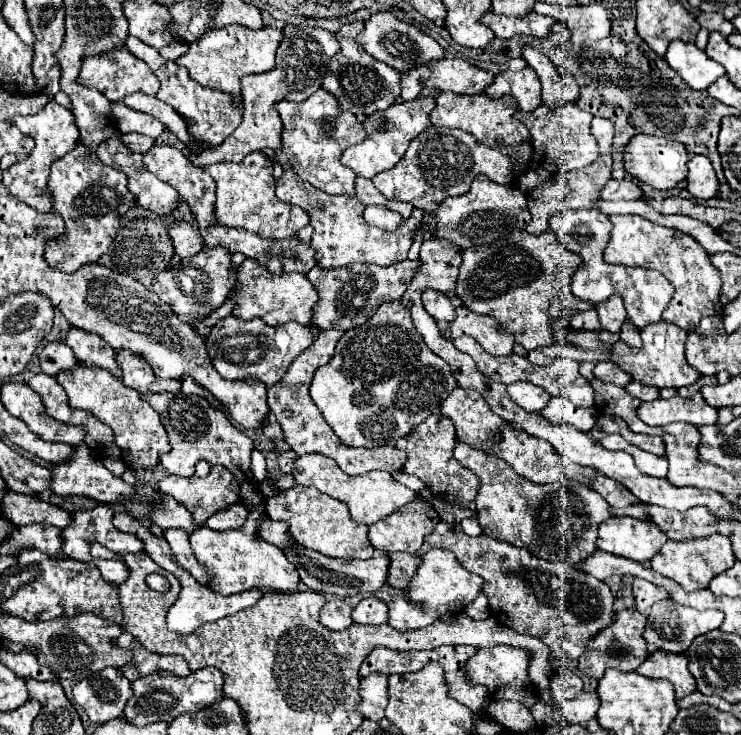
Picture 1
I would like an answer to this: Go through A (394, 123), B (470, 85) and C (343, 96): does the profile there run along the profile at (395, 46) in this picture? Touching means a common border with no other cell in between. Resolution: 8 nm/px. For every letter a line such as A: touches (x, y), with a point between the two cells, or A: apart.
A: apart
B: touches (424, 64)
C: touches (372, 55)

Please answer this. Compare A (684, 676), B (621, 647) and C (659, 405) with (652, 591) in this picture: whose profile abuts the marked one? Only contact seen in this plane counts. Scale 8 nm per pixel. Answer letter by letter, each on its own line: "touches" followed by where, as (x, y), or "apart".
A: apart
B: touches (639, 612)
C: apart

